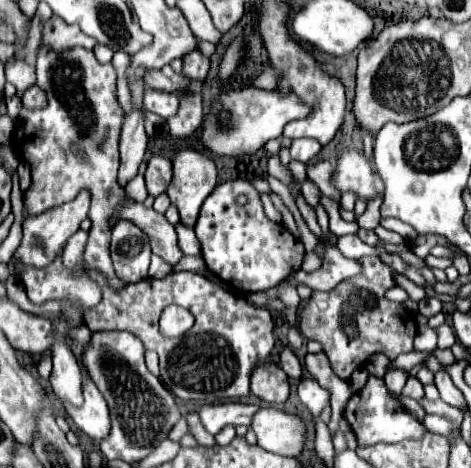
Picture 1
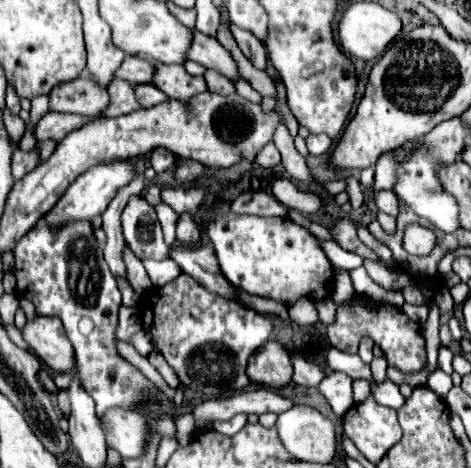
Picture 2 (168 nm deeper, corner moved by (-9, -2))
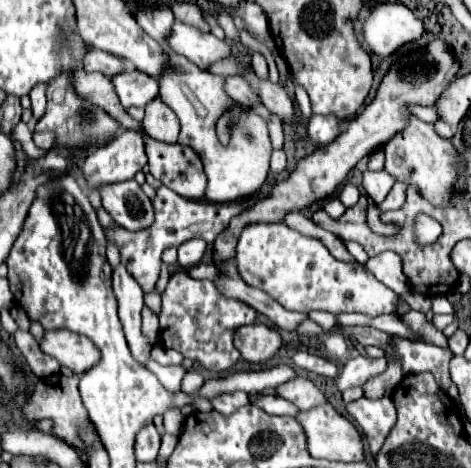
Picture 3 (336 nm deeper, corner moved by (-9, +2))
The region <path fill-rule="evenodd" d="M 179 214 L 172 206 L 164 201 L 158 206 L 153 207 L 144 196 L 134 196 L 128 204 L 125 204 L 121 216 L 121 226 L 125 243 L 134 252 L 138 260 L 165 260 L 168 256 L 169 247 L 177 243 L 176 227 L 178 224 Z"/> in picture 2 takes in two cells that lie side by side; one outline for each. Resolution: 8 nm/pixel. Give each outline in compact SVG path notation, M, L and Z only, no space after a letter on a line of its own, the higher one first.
M134 196L128 204L125 204L121 216L121 226L125 243L134 252L138 260L165 260L168 256L169 247L164 241L163 230L157 217L155 207L144 196Z
M164 201L158 206L155 206L158 220L163 230L164 241L171 247L177 243L176 227L178 224L179 214L177 214L172 206L166 204Z

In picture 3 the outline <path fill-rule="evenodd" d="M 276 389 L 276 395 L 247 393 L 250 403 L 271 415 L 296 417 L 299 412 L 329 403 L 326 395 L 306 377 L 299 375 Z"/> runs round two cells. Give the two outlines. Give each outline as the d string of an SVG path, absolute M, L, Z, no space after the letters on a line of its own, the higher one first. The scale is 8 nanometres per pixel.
M301 375L275 389L277 395L292 402L302 412L329 403L326 395L319 390L318 386L312 380Z
M247 393L250 403L261 408L271 415L287 415L296 417L301 410L296 407L289 400L285 400L280 395L273 394L260 394L260 393Z

